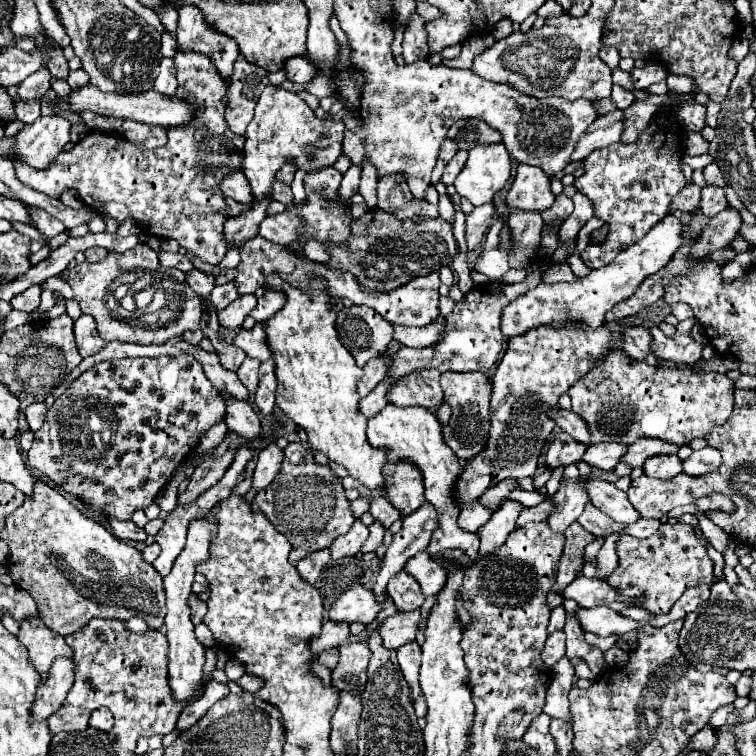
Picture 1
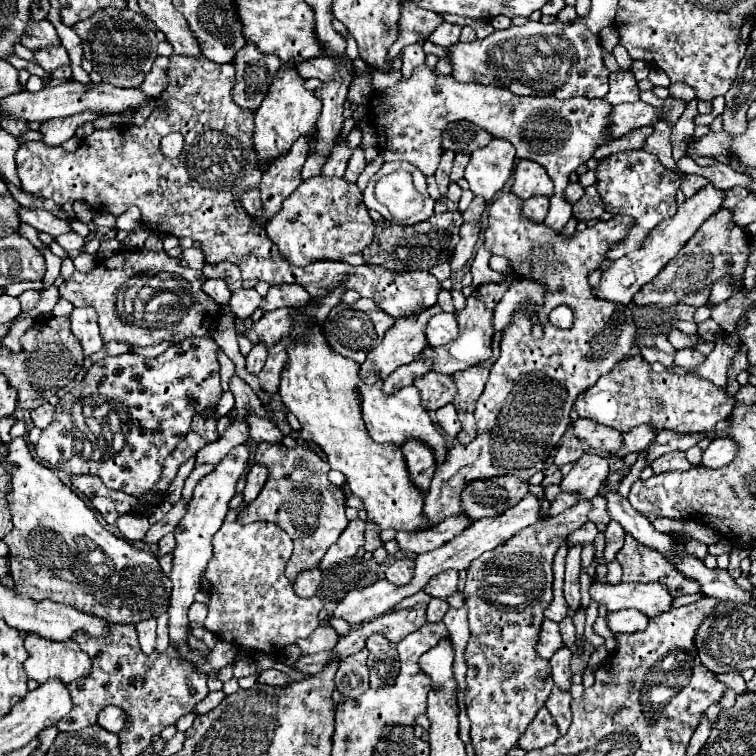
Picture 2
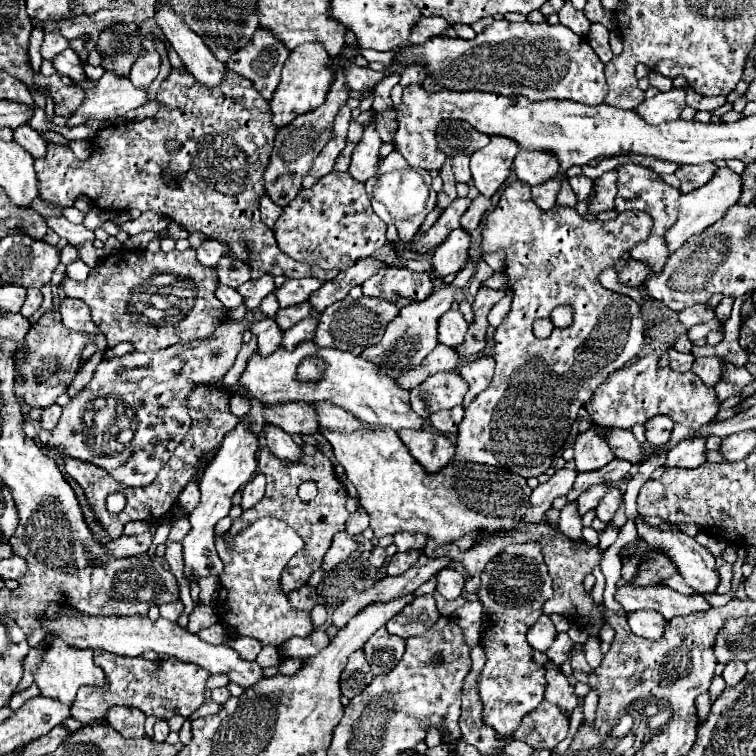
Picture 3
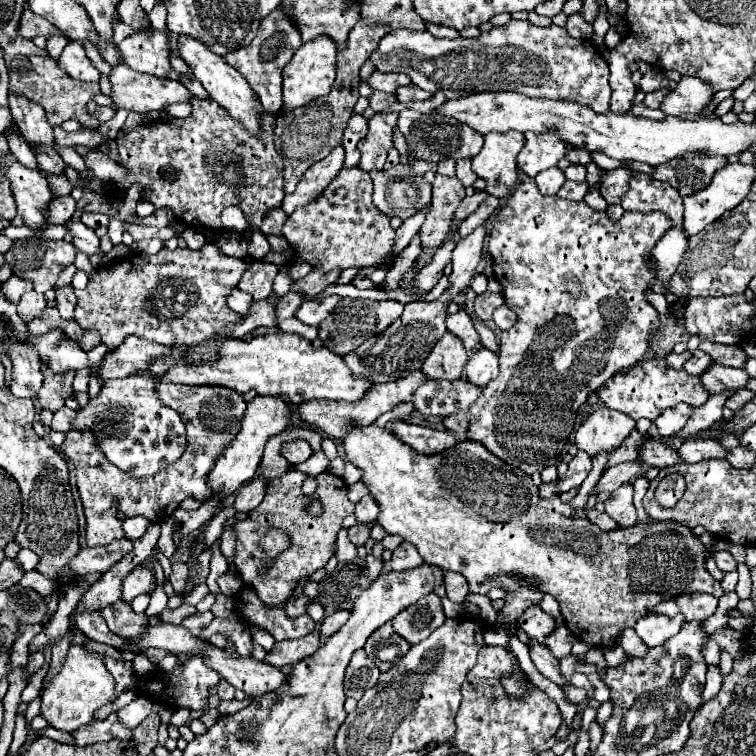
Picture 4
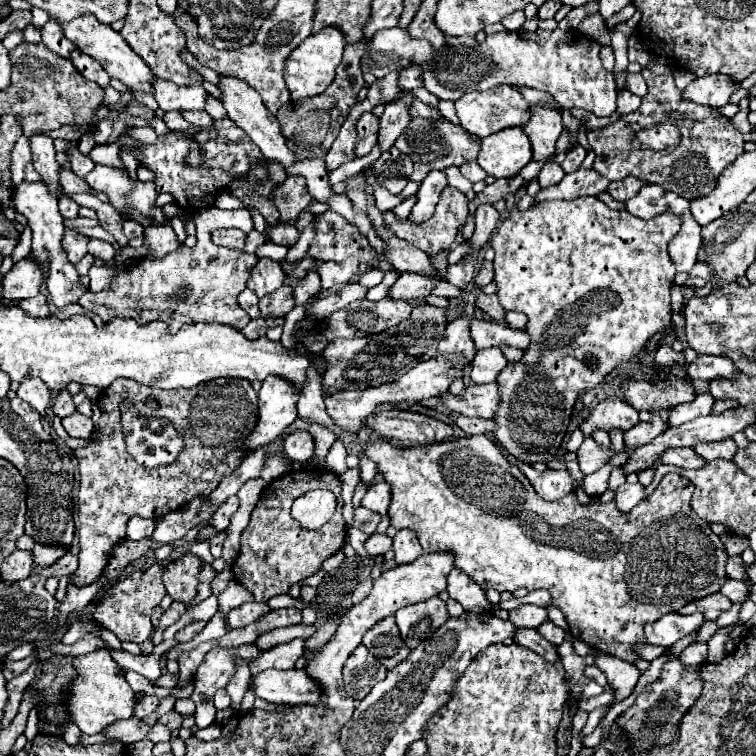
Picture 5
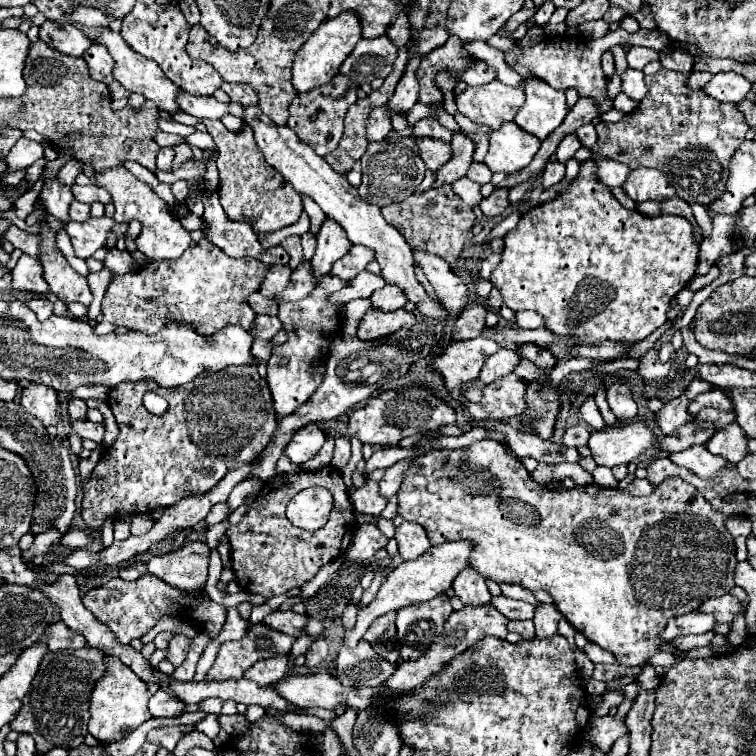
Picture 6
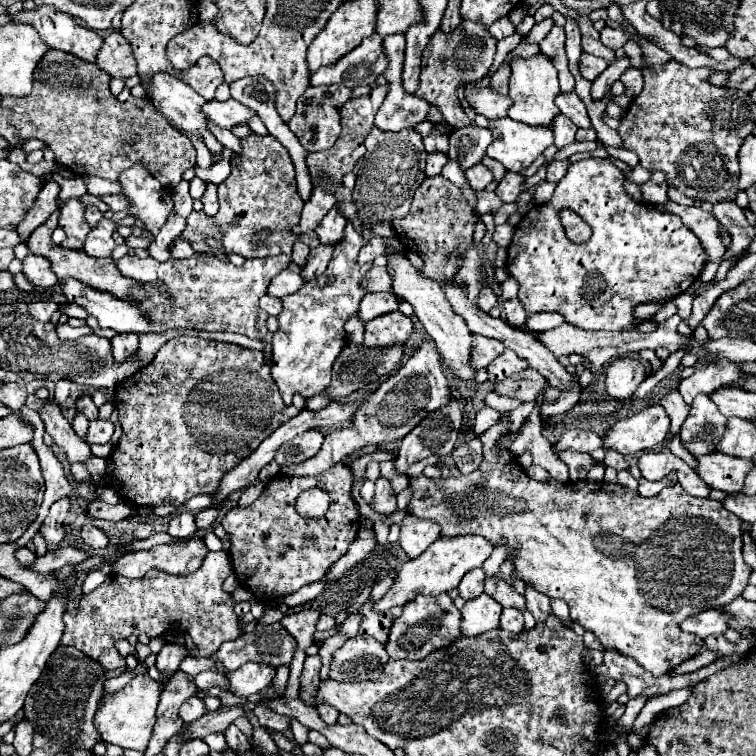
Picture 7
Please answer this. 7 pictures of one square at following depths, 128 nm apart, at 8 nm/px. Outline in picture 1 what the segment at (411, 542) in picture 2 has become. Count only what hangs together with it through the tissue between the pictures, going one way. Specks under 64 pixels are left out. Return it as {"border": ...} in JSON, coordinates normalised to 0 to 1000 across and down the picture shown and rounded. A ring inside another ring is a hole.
{"border":[[[624,664],[616,667],[606,683],[606,696],[616,704],[632,704],[632,698],[651,683],[648,675],[643,675],[635,664]]]}

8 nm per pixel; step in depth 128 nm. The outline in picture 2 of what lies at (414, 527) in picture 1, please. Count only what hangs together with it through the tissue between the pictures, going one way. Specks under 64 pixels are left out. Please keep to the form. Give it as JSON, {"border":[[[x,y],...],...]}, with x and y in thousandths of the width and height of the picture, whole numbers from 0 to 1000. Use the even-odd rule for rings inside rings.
{"border":[[[675,251],[667,254],[661,262],[656,262],[656,265],[648,270],[648,278],[646,278],[646,299],[643,299],[643,304],[640,304],[640,320],[638,320],[638,325],[640,325],[646,333],[651,333],[651,336],[659,336],[659,339],[672,341],[672,344],[675,344],[675,352],[677,352],[677,357],[680,357],[680,362],[683,362],[685,368],[696,368],[696,370],[712,373],[712,376],[720,381],[720,399],[717,399],[717,405],[712,405],[712,402],[706,402],[706,399],[698,399],[696,407],[688,407],[685,413],[680,413],[677,426],[667,434],[664,450],[661,450],[661,474],[653,479],[653,484],[651,484],[651,489],[648,489],[648,503],[646,503],[640,519],[638,519],[638,524],[635,524],[632,532],[630,532],[630,542],[627,542],[627,553],[630,553],[630,577],[627,577],[624,585],[619,585],[619,587],[601,587],[601,590],[593,595],[593,603],[590,603],[590,608],[577,619],[574,635],[571,635],[569,648],[566,648],[566,653],[563,653],[563,661],[561,661],[561,680],[566,683],[566,688],[569,688],[571,696],[574,696],[574,693],[582,693],[582,688],[587,688],[587,685],[601,683],[601,680],[608,677],[608,651],[611,651],[611,646],[614,646],[614,640],[616,640],[619,635],[635,635],[635,632],[651,632],[651,630],[667,630],[667,627],[680,627],[680,630],[688,632],[688,635],[701,635],[709,624],[720,622],[720,616],[722,616],[722,611],[725,611],[730,595],[733,595],[735,587],[738,587],[738,582],[746,577],[749,566],[757,561],[754,545],[757,545],[757,540],[759,540],[762,526],[765,526],[770,519],[775,519],[780,511],[786,511],[788,503],[791,503],[794,497],[804,495],[820,476],[825,476],[825,474],[836,466],[836,460],[839,460],[839,455],[841,455],[841,429],[839,429],[839,421],[828,421],[831,405],[828,405],[828,402],[820,402],[820,399],[807,399],[807,397],[791,394],[788,386],[783,384],[783,378],[778,376],[780,360],[786,360],[791,352],[796,352],[796,347],[802,344],[802,333],[804,333],[812,323],[817,323],[820,317],[825,317],[825,315],[831,312],[831,307],[833,307],[839,291],[836,291],[833,286],[810,286],[810,291],[804,291],[804,294],[791,291],[786,299],[775,299],[772,304],[765,304],[765,302],[762,302],[762,307],[759,307],[754,315],[746,315],[746,310],[730,304],[730,302],[722,299],[720,294],[709,294],[709,291],[701,291],[701,288],[690,286],[690,270],[693,270],[693,265],[690,265],[688,259],[683,259],[680,254],[675,254]],[[741,402],[751,402],[751,405],[757,407],[757,413],[759,413],[759,429],[757,429],[754,437],[733,434],[733,431],[725,426],[728,410],[735,407],[735,405],[741,405]],[[704,413],[712,415],[712,421],[714,421],[714,426],[717,426],[717,431],[720,431],[720,444],[717,444],[714,450],[706,450],[704,442],[701,442],[701,437],[704,437],[704,426],[701,426]]]}

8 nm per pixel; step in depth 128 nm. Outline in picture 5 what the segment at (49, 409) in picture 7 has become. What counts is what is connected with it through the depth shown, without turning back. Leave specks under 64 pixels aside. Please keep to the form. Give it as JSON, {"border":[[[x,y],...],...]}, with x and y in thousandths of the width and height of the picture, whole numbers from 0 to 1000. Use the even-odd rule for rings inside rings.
{"border":[[[48,500],[40,503],[29,503],[26,513],[24,513],[24,526],[29,526],[32,532],[37,532],[50,548],[56,548],[56,553],[61,553],[61,542],[69,534],[69,521],[66,516]]]}

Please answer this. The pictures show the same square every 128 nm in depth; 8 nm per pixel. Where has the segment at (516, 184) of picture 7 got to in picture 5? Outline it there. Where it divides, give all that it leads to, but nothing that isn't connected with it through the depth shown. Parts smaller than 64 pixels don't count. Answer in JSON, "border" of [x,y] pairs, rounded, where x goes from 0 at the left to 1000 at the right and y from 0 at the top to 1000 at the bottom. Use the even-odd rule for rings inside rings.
{"border":[[[635,270],[627,288],[630,288],[630,307],[627,307],[624,317],[622,317],[619,336],[627,333],[627,331],[635,331],[638,325],[643,325],[643,320],[648,317],[656,296],[661,291],[661,283],[651,270]]]}

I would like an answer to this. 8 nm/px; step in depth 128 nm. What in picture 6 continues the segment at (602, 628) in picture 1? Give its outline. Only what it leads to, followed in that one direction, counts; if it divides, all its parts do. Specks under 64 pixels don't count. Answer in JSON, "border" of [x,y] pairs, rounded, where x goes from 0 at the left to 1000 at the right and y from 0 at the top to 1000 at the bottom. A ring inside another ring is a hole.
{"border":[[[913,810],[889,817],[878,831],[878,847],[892,847],[899,839],[934,839],[947,828],[947,817],[931,810]]]}

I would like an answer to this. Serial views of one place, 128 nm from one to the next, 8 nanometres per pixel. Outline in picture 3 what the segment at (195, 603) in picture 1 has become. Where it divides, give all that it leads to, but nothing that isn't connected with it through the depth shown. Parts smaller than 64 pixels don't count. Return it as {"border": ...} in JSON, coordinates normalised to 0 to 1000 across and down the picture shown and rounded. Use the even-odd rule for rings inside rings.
{"border":[[[259,802],[257,810],[251,812],[251,823],[249,823],[249,833],[254,839],[262,839],[267,831],[275,831],[280,825],[286,825],[291,817],[288,817],[288,810],[278,802]]]}

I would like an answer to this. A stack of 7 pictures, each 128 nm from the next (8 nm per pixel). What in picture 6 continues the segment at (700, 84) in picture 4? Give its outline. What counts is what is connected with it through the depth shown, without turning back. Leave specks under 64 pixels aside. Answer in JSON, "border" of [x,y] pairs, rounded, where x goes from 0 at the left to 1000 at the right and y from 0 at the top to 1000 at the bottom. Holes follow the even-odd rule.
{"border":[[[955,95],[955,98],[944,98],[942,106],[934,111],[931,122],[937,122],[937,127],[947,130],[947,132],[963,132],[963,135],[981,135],[987,130],[987,124],[992,122],[995,111],[974,95]]]}

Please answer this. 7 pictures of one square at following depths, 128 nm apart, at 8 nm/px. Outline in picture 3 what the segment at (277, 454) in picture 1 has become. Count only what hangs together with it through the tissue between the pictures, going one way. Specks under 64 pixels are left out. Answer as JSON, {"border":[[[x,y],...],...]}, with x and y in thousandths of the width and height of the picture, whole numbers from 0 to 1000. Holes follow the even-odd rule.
{"border":[[[339,627],[320,648],[320,675],[328,675],[333,672],[336,667],[341,667],[347,659],[349,659],[349,646],[352,646],[352,635],[347,627]]]}

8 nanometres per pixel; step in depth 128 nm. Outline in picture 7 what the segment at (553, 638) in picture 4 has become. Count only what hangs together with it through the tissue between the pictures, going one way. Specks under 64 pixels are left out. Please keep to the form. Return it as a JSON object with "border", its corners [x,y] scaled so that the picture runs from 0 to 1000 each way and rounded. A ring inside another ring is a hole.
{"border":[[[696,772],[693,791],[696,791],[696,804],[704,810],[704,815],[709,820],[720,820],[720,817],[725,817],[725,812],[730,812],[728,791],[722,786],[712,783],[704,772]]]}

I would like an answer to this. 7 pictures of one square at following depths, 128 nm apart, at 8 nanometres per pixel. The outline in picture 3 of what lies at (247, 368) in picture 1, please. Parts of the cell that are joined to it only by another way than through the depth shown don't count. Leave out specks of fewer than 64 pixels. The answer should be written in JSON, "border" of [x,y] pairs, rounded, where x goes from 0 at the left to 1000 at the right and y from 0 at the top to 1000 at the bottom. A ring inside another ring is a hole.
{"border":[[[362,418],[347,421],[344,426],[333,429],[331,437],[336,442],[341,442],[341,463],[347,466],[347,471],[360,468],[370,458],[370,452],[376,447],[376,437],[365,429],[365,421]]]}

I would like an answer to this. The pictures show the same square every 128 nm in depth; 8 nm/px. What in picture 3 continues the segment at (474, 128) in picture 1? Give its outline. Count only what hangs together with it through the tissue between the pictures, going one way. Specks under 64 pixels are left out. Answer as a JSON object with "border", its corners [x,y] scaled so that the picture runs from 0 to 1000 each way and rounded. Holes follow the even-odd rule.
{"border":[[[585,159],[577,169],[577,185],[579,196],[598,209],[603,204],[624,204],[627,198],[640,196],[648,188],[648,180],[635,177],[619,161]]]}

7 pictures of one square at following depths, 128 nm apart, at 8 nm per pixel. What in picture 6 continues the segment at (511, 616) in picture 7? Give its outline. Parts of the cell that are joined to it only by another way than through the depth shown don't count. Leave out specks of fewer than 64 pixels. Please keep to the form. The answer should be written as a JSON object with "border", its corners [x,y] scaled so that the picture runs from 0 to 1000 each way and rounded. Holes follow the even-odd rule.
{"border":[[[672,820],[672,836],[685,836],[690,844],[706,844],[706,825],[704,820]]]}

